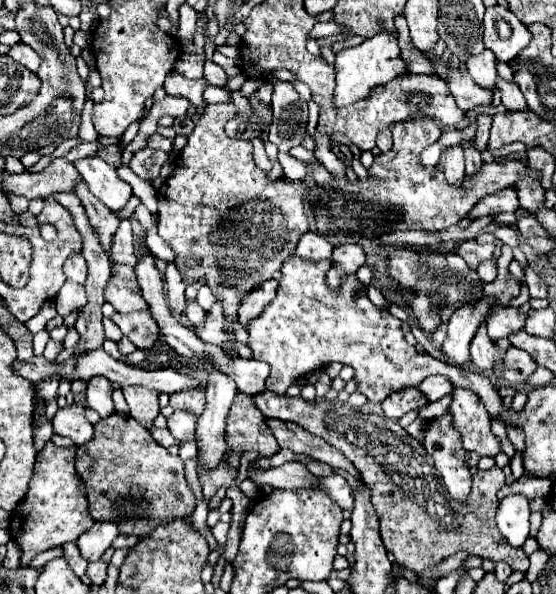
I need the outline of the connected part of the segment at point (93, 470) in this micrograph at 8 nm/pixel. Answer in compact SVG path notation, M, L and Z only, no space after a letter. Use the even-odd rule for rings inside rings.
M113 412L95 424L93 438L77 446L75 468L85 480L91 518L113 520L121 534L151 534L161 520L183 518L195 510L197 500L185 480L183 460L159 446L151 432L127 414Z

